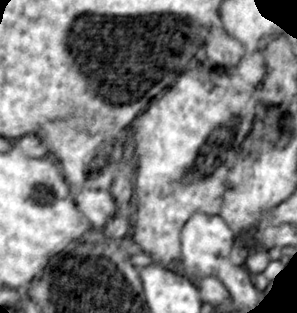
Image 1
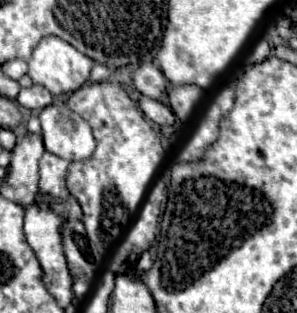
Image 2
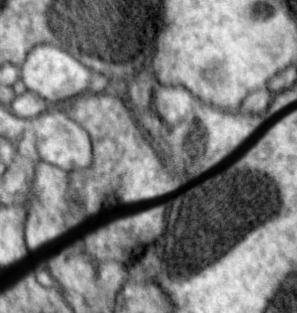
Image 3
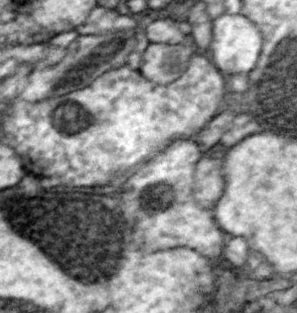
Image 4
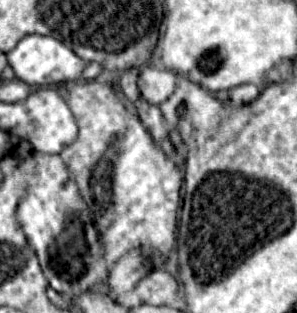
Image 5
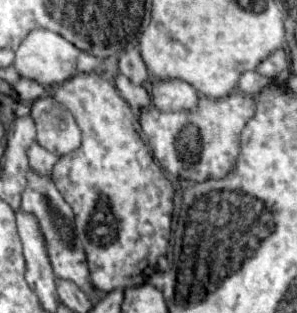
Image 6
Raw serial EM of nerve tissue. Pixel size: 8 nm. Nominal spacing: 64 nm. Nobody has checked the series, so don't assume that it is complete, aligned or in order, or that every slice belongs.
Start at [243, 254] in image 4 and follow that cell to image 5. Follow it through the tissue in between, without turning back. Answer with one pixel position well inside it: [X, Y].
[240, 96]

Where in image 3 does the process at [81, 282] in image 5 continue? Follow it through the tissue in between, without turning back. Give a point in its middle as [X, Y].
[56, 224]

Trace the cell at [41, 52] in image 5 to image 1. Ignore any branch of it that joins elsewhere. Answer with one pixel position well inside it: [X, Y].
[172, 297]

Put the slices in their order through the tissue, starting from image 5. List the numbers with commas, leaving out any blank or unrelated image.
5, 1, 3, 2, 6, 4

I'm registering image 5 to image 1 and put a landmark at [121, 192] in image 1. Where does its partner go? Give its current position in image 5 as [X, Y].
[148, 111]

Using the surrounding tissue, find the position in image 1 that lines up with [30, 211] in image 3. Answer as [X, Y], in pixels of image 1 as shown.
[273, 205]

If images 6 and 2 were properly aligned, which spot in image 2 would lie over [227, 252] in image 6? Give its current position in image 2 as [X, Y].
[212, 243]

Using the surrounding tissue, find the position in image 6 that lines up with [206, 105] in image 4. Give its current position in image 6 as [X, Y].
[104, 93]

